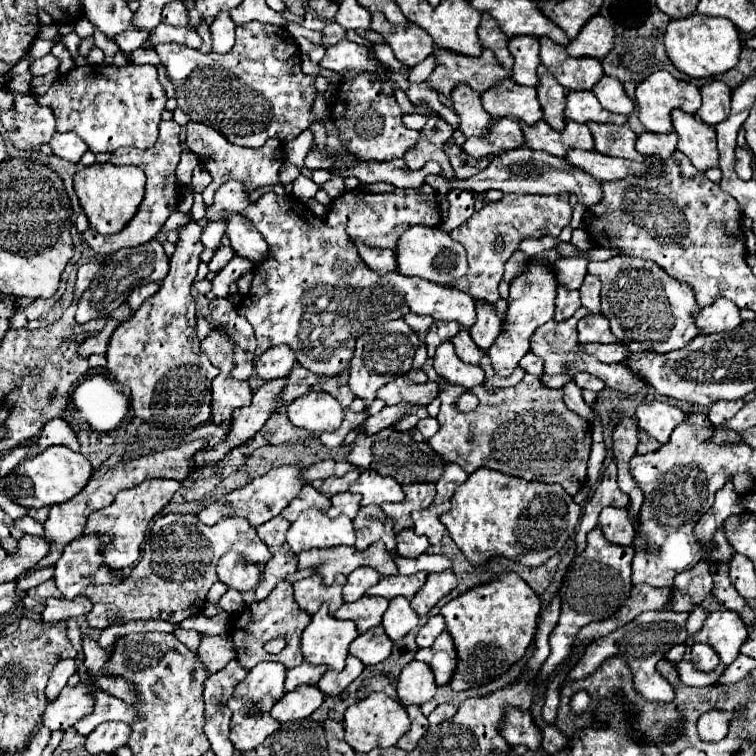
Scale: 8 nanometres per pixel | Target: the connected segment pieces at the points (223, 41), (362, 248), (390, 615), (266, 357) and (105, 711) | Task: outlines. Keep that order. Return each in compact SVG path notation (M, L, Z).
M219 12L215 22L211 24L213 36L213 52L227 54L235 44L235 22L231 20L229 12Z
M353 240L353 242L357 244L357 250L359 250L363 262L367 262L371 270L375 270L377 274L395 272L395 268L397 268L397 264L395 264L395 252L381 250L381 248L367 248L361 240Z
M397 596L389 602L389 608L383 614L381 624L383 624L383 628L391 640L401 640L403 636L407 636L409 630L413 630L419 624L419 616L411 608L407 598Z
M275 346L255 360L255 372L259 378L263 378L267 382L267 380L283 378L295 364L297 364L297 360L295 360L295 354L291 352L291 348Z
M95 690L95 710L85 716L83 720L79 720L75 724L75 730L81 736L87 736L99 722L109 722L109 720L121 720L127 724L133 724L137 720L137 710L129 704L125 704L123 700L103 692L103 690Z

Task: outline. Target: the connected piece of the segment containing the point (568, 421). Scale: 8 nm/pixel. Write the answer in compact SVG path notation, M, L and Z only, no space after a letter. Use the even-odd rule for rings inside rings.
M537 376L525 378L511 388L477 386L479 406L471 412L455 408L455 400L443 400L439 410L439 432L429 440L447 462L459 464L473 474L477 468L499 470L527 482L561 484L575 496L587 480L587 460L591 450L591 424L571 412L563 402L563 390L547 388Z

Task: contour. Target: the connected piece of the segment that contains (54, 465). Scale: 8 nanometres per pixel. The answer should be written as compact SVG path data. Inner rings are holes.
M51 446L43 454L23 460L11 474L7 474L5 494L15 504L25 508L53 506L53 504L67 502L69 498L79 494L87 486L91 476L93 476L93 466L83 454L73 452L65 446Z

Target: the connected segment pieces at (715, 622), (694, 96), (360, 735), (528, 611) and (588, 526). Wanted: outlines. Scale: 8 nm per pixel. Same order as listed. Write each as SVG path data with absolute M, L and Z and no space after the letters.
M733 610L711 612L703 624L703 630L695 636L695 642L709 644L717 650L721 662L729 666L737 656L743 640L747 638L747 626Z
M655 72L651 74L647 80L643 80L637 90L637 106L639 106L639 120L641 124L649 130L649 132L657 132L657 134L669 134L673 132L673 124L671 124L671 112L675 108L681 108L687 114L697 114L697 110L701 108L701 94L699 88L691 82L685 80L675 80L669 72Z
M373 692L367 698L363 698L361 702L357 702L357 704L347 708L343 726L345 726L345 740L347 740L347 744L355 752L367 754L373 748L395 746L397 740L409 730L411 720L409 720L405 708L397 700L389 698L385 692Z
M515 572L503 574L491 584L477 586L445 604L441 608L441 616L445 618L447 632L451 634L455 650L459 652L459 666L449 686L455 692L471 690L505 674L523 658L525 650L533 642L539 612L539 596Z
M613 462L605 468L599 486L595 488L593 496L591 496L589 502L585 504L583 518L581 518L577 536L575 536L577 554L583 552L583 548L585 548L585 538L587 538L587 534L597 526L599 512L601 512L605 506L613 506L613 508L627 508L627 506L629 506L629 496L627 496L625 492L621 492L619 486L617 486L617 466L615 466Z

